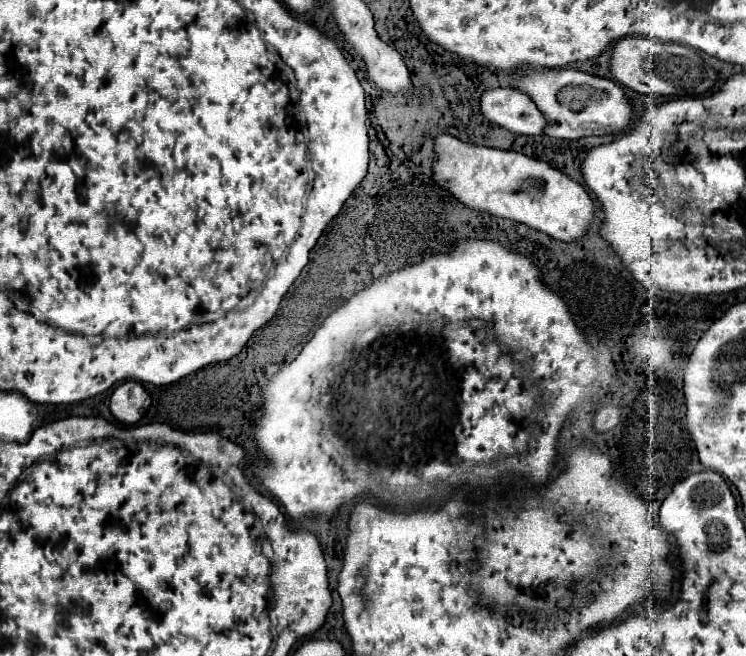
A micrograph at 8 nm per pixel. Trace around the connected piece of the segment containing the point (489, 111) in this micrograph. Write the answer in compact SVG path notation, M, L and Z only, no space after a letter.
M487 89L481 95L481 113L487 121L517 133L517 135L541 135L545 117L533 105L531 97L517 89Z

